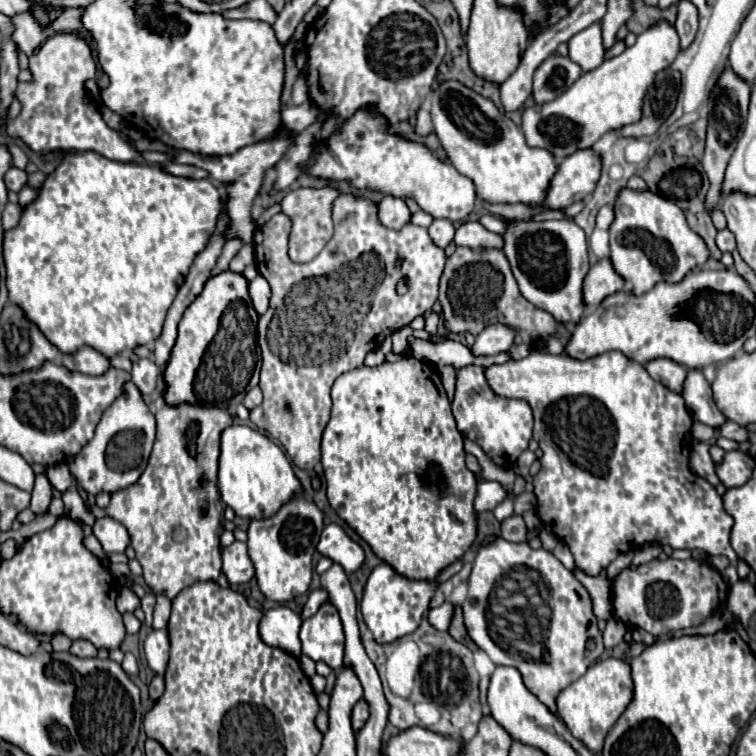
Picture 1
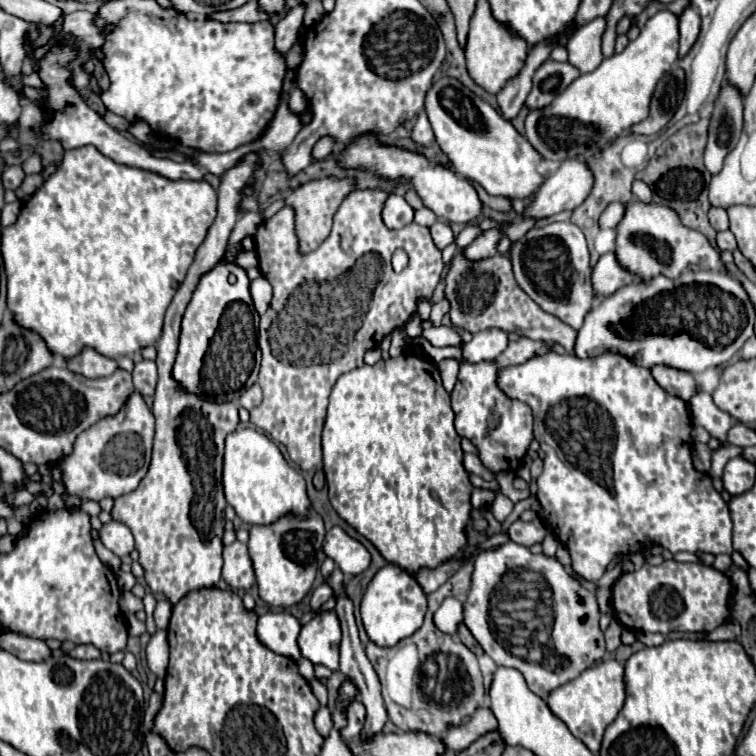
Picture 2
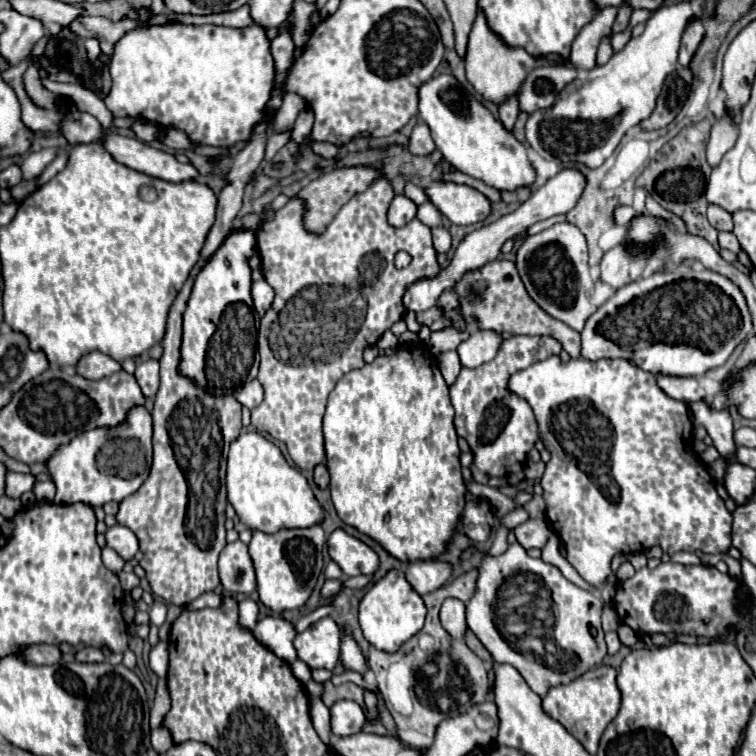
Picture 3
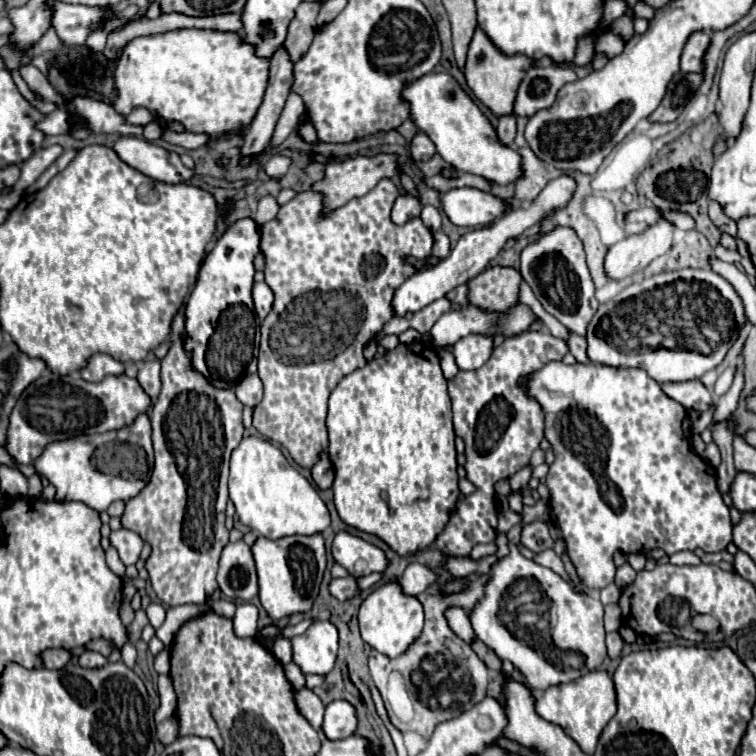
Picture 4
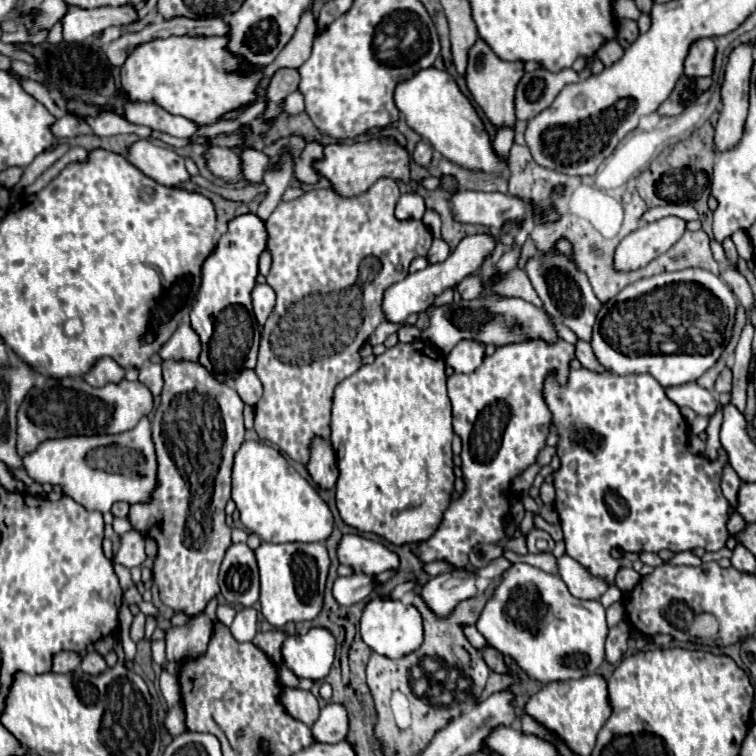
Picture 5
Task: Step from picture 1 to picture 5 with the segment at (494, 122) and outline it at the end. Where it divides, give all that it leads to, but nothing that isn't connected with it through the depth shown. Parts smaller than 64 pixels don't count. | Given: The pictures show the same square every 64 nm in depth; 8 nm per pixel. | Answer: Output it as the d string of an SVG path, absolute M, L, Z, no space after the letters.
M436 68L416 72L416 76L396 84L394 102L400 114L406 118L406 124L450 162L456 162L470 170L494 172L498 176L502 174L502 170L506 170L506 160L500 160L494 154L482 120L448 72Z

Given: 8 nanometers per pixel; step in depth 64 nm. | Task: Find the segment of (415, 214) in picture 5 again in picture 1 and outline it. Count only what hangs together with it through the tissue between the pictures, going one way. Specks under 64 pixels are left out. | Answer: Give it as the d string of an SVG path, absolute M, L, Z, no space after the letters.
M384 196L378 204L378 218L386 228L400 230L410 222L410 210L402 198L396 196Z

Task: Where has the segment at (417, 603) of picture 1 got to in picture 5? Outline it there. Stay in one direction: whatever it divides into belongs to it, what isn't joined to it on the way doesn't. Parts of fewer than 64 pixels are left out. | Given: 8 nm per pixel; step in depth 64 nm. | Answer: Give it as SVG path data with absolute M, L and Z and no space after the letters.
M374 598L362 614L360 620L360 632L362 632L362 640L378 654L388 656L388 658L402 658L414 650L420 648L422 640L424 640L424 632L422 632L422 616L414 606L404 606L398 600L380 600Z

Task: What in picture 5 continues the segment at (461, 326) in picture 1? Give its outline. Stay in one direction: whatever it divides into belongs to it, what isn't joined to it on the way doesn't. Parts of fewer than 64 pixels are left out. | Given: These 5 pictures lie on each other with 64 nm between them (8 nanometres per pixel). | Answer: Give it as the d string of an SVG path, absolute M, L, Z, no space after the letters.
M578 342L576 344L576 358L580 360L580 364L592 372L606 372L606 368L596 360L594 352L592 352L592 346L588 342Z

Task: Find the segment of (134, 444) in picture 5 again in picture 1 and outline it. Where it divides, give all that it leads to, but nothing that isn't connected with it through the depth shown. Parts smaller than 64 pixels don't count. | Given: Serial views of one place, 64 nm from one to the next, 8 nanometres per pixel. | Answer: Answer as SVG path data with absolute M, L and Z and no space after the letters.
M126 382L124 394L104 412L100 424L96 426L94 438L88 444L84 444L84 448L68 462L74 482L92 496L100 492L114 494L136 484L136 480L140 478L148 464L154 434L156 434L154 414L144 404L140 390L132 382Z

